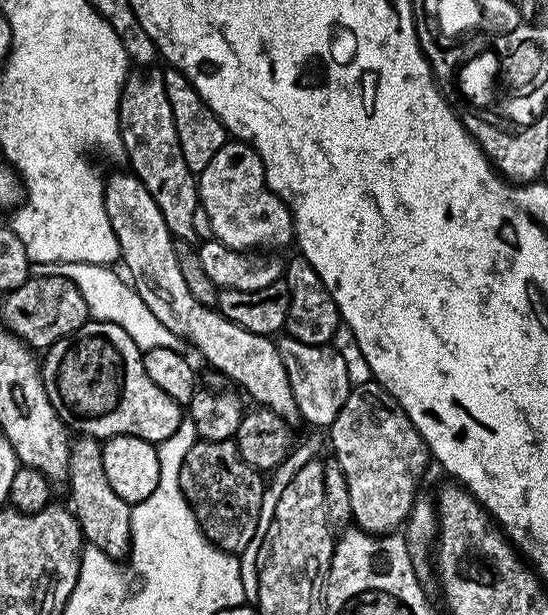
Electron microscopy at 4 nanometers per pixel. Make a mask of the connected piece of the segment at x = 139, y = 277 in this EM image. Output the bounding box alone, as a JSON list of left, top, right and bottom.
[104,171,300,426]

